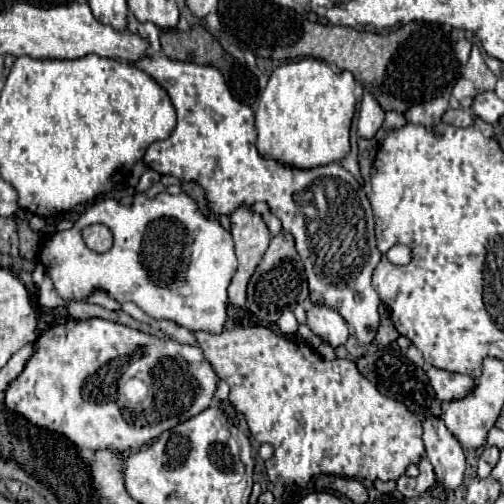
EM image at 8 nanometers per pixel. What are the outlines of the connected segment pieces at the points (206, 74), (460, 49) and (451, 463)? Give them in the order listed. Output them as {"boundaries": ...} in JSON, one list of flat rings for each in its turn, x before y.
{"boundaries":[[[143,56,133,62,139,70,147,72,171,98,177,110,177,128,175,132,161,142,153,142,145,152,145,164,159,174,171,174,181,182,197,182,207,196,207,208,213,214,231,214,239,206,251,206,255,202,267,202,271,214,281,220,285,232,293,234,297,252,301,256,307,282,309,282,309,300,311,304,325,304,337,310,345,322,353,328,357,340,361,344,371,344,377,328,379,328,379,296,371,286,371,276,375,266,381,260,381,252,377,250,375,240,375,220,369,198,363,186,347,172,341,164,333,162,327,166,297,170,289,166,281,166,273,160,265,160,255,148,255,120,253,110,241,102,237,102,223,74,213,66,199,66,193,62,171,60,165,56]],[[463,38,463,40,459,40,459,42,455,44,455,54,457,54,457,60,459,60,461,64,467,62,469,52,471,52,471,42,469,42,469,40]],[[427,418,423,422,423,442,437,482,447,490,457,490,463,484,465,454,441,418]]]}

